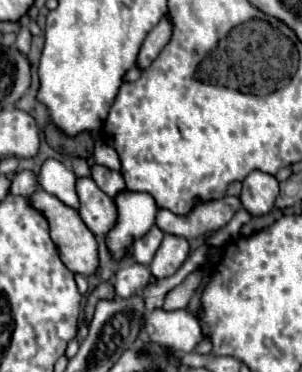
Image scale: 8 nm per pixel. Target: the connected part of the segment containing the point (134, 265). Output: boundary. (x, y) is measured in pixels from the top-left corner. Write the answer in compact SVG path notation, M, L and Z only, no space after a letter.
M129 260L129 262L125 262L125 264L119 268L119 272L117 272L113 284L115 284L117 296L129 298L129 296L133 296L135 292L143 290L143 288L149 284L149 280L151 280L149 268L143 266L143 264L139 264L139 262L135 262L135 260Z

